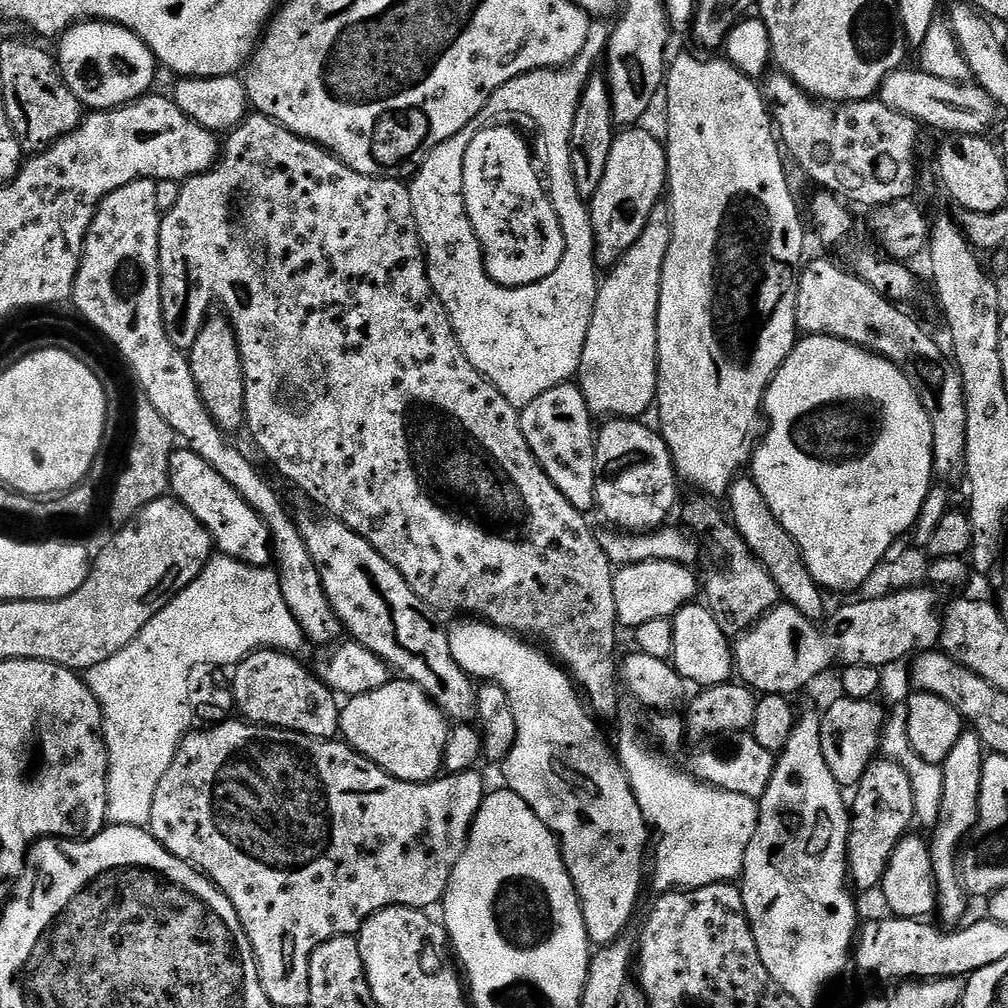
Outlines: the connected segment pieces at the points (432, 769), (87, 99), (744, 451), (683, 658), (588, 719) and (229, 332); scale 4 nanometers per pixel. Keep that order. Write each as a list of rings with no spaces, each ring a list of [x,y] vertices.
[[[403,678],[389,679],[388,684],[382,686],[382,690],[351,697],[340,709],[339,735],[343,743],[349,744],[355,752],[361,752],[367,760],[374,761],[394,778],[415,784],[426,784],[441,775],[449,731],[449,721],[432,703],[432,699],[417,684]]]
[[[85,20],[59,37],[58,67],[65,86],[88,110],[121,108],[145,95],[156,80],[158,61],[152,51],[121,24]]]
[[[680,56],[676,61],[669,63],[666,68],[666,93],[668,92],[668,140],[666,136],[666,151],[668,153],[668,186],[666,189],[666,203],[670,209],[670,219],[672,221],[672,237],[670,238],[670,250],[666,250],[666,262],[662,266],[662,286],[660,287],[660,301],[658,302],[658,386],[656,387],[655,411],[660,411],[660,425],[658,431],[664,437],[666,446],[672,455],[672,465],[676,468],[677,477],[684,480],[690,487],[696,488],[697,493],[708,498],[727,497],[728,487],[742,470],[749,467],[752,454],[756,450],[757,441],[762,436],[762,409],[764,406],[764,395],[770,386],[772,376],[782,366],[782,362],[792,352],[798,339],[798,329],[796,326],[796,287],[800,281],[802,271],[802,261],[804,256],[804,224],[800,221],[800,212],[796,209],[797,197],[792,192],[787,182],[785,157],[782,155],[781,145],[778,143],[777,133],[774,131],[774,121],[770,115],[769,105],[766,103],[761,85],[751,76],[740,72],[735,66],[729,64],[727,59],[720,60],[699,60],[696,56]]]
[[[703,603],[687,604],[671,617],[674,646],[670,661],[680,679],[689,685],[698,684],[701,689],[727,684],[734,676],[734,648],[729,637],[714,622],[714,614]]]
[[[460,618],[457,620],[460,621],[453,628],[449,627],[447,629],[450,654],[454,654],[454,662],[458,662],[458,666],[462,671],[467,672],[469,676],[475,678],[477,681],[497,684],[506,692],[506,698],[510,698],[514,722],[518,726],[518,738],[514,742],[514,750],[502,762],[504,780],[508,783],[505,784],[507,791],[518,794],[518,798],[522,798],[522,802],[526,802],[526,806],[530,806],[534,810],[534,814],[538,814],[538,818],[542,818],[542,822],[554,833],[557,840],[560,841],[560,853],[564,855],[564,865],[574,882],[574,890],[580,899],[580,908],[584,912],[584,921],[586,922],[589,941],[596,946],[613,944],[617,938],[625,935],[624,931],[627,930],[628,923],[632,920],[632,911],[636,908],[636,899],[640,896],[640,883],[643,880],[645,883],[646,856],[644,860],[644,847],[648,844],[648,836],[650,837],[648,823],[644,821],[642,810],[634,798],[632,787],[624,773],[624,767],[621,766],[613,745],[611,743],[607,744],[604,741],[604,736],[600,733],[599,726],[596,725],[598,723],[597,717],[593,715],[587,703],[582,699],[581,693],[578,691],[572,677],[547,652],[541,650],[535,643],[507,632],[504,628],[495,628],[493,624],[479,618]]]
[[[223,315],[215,316],[204,321],[204,328],[192,347],[187,349],[186,355],[198,394],[209,415],[216,421],[216,427],[233,434],[244,428],[244,371],[235,328]]]

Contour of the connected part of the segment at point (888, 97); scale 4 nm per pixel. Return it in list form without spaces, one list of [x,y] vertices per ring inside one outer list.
[[[902,66],[896,72],[891,72],[882,82],[878,99],[890,106],[890,110],[906,114],[925,129],[937,128],[938,131],[944,132],[940,134],[979,136],[987,133],[987,128],[996,120],[998,105],[979,84],[938,78],[929,72],[908,67]]]

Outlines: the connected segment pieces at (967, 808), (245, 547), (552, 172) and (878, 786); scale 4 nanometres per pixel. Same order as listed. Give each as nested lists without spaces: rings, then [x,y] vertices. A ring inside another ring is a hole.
[[[971,730],[961,732],[954,742],[950,754],[943,762],[942,802],[938,805],[940,817],[936,829],[930,835],[932,849],[932,873],[936,879],[936,912],[945,920],[945,925],[956,926],[968,912],[970,897],[960,881],[958,853],[965,840],[972,835],[972,827],[980,813],[980,791],[982,790],[982,766],[986,749],[978,734]]]
[[[187,450],[173,451],[170,458],[170,470],[168,471],[168,487],[171,495],[180,501],[198,522],[212,536],[212,543],[217,553],[229,556],[235,560],[241,560],[255,568],[269,567],[273,559],[270,541],[268,539],[268,527],[262,522],[259,514],[198,454]]]
[[[589,23],[586,46],[582,46],[582,54],[578,54],[578,58],[574,58],[574,62],[564,68],[539,68],[536,72],[510,78],[510,82],[499,88],[490,98],[490,102],[482,106],[480,113],[470,122],[466,122],[466,126],[462,126],[458,134],[454,134],[454,138],[446,138],[446,142],[430,150],[430,154],[422,161],[416,175],[411,177],[408,184],[410,206],[414,210],[420,245],[424,247],[424,262],[428,265],[428,281],[434,294],[448,311],[452,329],[458,338],[458,346],[462,346],[462,354],[470,358],[470,366],[481,372],[499,390],[502,398],[506,398],[506,402],[510,402],[517,410],[534,402],[538,394],[546,394],[546,390],[554,386],[569,383],[579,373],[582,346],[586,346],[586,330],[590,330],[590,318],[594,314],[598,287],[596,239],[589,201],[584,200],[582,194],[578,194],[578,186],[574,182],[574,166],[570,166],[570,130],[574,130],[574,114],[578,112],[582,90],[589,77],[594,74],[595,68],[592,67],[599,58],[601,61],[608,50],[610,28],[604,24],[607,23]],[[507,112],[512,116],[529,116],[540,131],[540,140],[544,143],[544,168],[548,171],[546,189],[565,239],[565,253],[562,254],[558,268],[548,277],[518,288],[504,288],[485,272],[484,256],[467,216],[463,194],[463,167],[470,142],[481,128],[488,127],[497,119],[495,116],[504,116]]]
[[[890,758],[873,761],[854,792],[856,796],[850,804],[847,834],[849,881],[855,891],[875,891],[884,879],[885,868],[897,842],[911,829],[909,826],[915,812],[918,812],[918,805],[914,802],[908,772]]]

